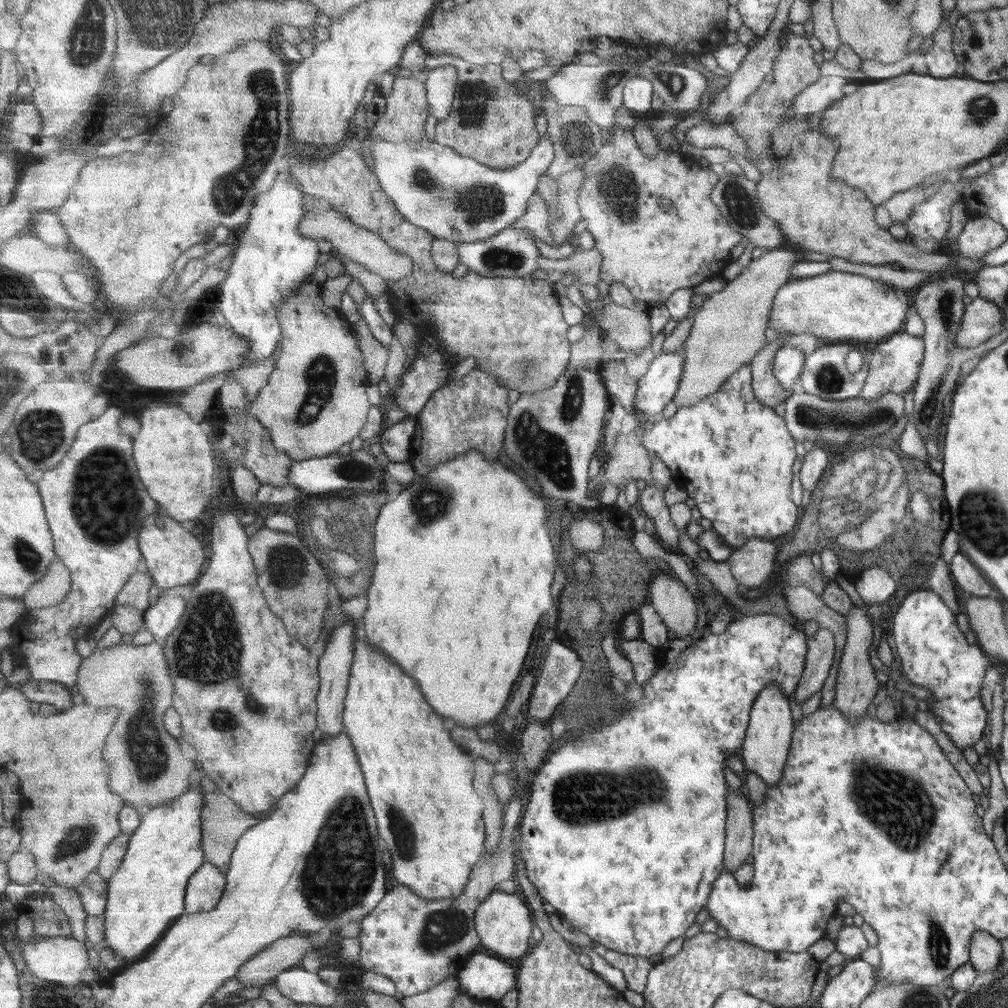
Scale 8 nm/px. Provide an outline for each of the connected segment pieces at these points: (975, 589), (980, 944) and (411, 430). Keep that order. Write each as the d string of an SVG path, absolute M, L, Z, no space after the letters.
M957 552L951 562L949 562L949 570L953 580L958 584L960 590L964 594L976 597L987 597L991 594L991 586L985 582L985 578L977 571L972 562Z
M977 930L971 935L968 962L978 974L995 971L1001 953L999 940L993 939L991 935L983 933L981 930Z
M417 418L405 419L385 430L380 437L382 457L388 462L403 463L412 459Z

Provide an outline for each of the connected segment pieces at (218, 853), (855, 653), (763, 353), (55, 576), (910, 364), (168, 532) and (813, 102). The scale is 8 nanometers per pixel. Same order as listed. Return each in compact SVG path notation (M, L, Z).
M207 775L200 780L199 787L202 788L206 800L206 808L202 812L202 833L206 860L212 862L219 870L223 871L223 874L227 875L230 872L232 854L240 837L252 826L258 825L263 820L263 816L255 816L243 810Z
M852 604L849 613L844 616L846 618L847 636L835 678L833 707L850 720L854 720L866 712L867 706L872 702L873 696L877 694L880 685L877 678L874 677L874 670L867 655L867 647L871 644L873 628L870 625L871 620L865 614L867 614L865 609Z
M775 341L766 342L749 362L750 374L753 376L750 386L753 388L754 399L769 407L784 402L791 393L775 380L772 373L772 358L781 346L783 344Z
M61 559L53 561L43 580L34 584L23 600L28 609L45 609L61 604L72 587L69 568Z
M893 333L890 338L877 344L875 350L868 355L868 373L865 377L860 396L866 401L874 401L885 393L903 395L910 392L914 387L919 372L919 362L922 360L924 351L921 336L910 334Z
M159 512L147 517L147 522L142 523L139 533L139 546L144 568L149 570L153 582L163 590L196 583L201 572L204 572L205 552L201 542L169 514L165 516Z
M828 75L820 76L815 83L803 88L795 100L791 110L787 112L791 116L809 116L823 108L827 108L831 102L839 100L843 95L841 89L849 82L848 79Z

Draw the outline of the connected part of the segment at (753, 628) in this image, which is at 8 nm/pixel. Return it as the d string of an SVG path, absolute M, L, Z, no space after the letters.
M767 613L756 614L752 616L745 616L739 614L736 616L728 625L725 627L725 630L721 634L709 634L700 638L700 641L697 641L694 645L686 647L683 649L679 658L669 663L665 660L665 657L661 654L662 648L659 648L659 658L657 663L657 670L655 674L642 686L643 698L640 702L629 703L625 708L626 711L620 716L615 717L615 720L611 724L604 725L603 723L600 726L596 726L596 730L591 730L591 732L580 731L572 740L564 742L554 753L551 753L545 763L541 765L541 768L538 770L537 774L533 775L529 781L529 794L525 803L524 814L522 815L522 821L520 822L520 834L517 838L517 841L520 845L520 855L524 862L524 867L526 868L526 877L528 880L531 880L532 883L537 887L539 894L544 898L544 900L552 905L557 912L559 912L567 921L571 922L575 928L579 929L581 932L585 932L594 942L597 942L611 950L616 950L617 952L622 952L623 954L630 954L631 956L644 956L649 958L649 956L655 956L655 954L661 954L669 942L673 942L679 936L683 937L683 934L691 928L697 912L705 906L705 902L708 900L712 890L712 884L720 876L720 873L723 871L723 861L722 861L722 852L723 852L723 836L725 836L725 815L726 815L726 792L727 786L725 786L725 778L723 778L723 766L725 766L725 756L733 756L737 750L742 748L742 742L744 741L744 732L748 728L748 721L750 718L750 709L753 706L755 698L758 697L759 691L763 690L763 687L770 682L774 682L779 688L780 692L789 699L789 694L794 692L797 683L799 682L800 674L803 670L804 658L806 658L806 650L808 646L806 643L805 635L799 630L793 628L789 625L781 616L771 615Z

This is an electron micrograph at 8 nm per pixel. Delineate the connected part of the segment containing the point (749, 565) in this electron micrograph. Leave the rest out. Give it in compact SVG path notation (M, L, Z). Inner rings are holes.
M750 538L741 547L732 549L727 565L735 582L755 589L766 581L773 570L777 550L772 540Z

